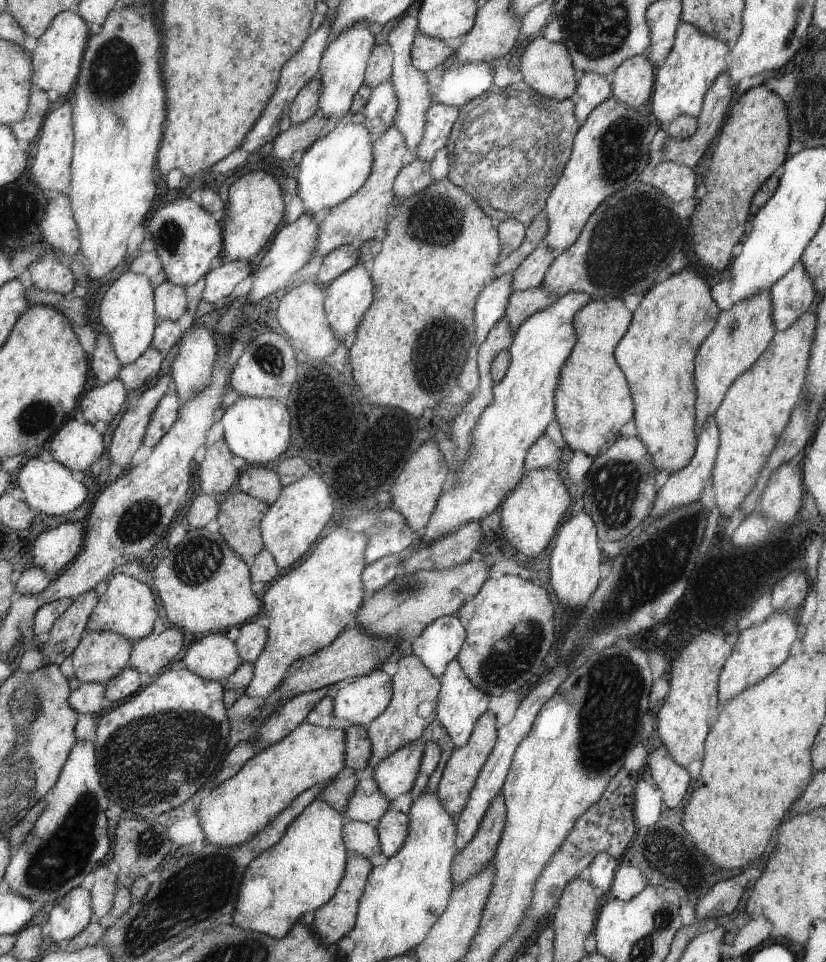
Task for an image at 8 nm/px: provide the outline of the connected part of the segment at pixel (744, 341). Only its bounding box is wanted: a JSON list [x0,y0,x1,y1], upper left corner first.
[694,290,777,432]

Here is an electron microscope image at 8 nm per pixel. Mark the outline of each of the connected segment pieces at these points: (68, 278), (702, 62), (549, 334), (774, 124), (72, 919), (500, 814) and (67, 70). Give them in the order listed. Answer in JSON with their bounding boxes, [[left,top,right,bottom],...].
[[29,246,75,295],[645,22,731,128],[416,292,593,548],[688,84,790,273],[48,886,93,945],[452,794,506,886],[30,11,90,94]]

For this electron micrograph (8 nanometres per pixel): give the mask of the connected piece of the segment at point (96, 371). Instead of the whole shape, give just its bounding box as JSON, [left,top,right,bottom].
[90,331,122,385]

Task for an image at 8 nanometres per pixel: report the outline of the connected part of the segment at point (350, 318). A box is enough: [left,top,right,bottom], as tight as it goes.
[325,263,374,340]

